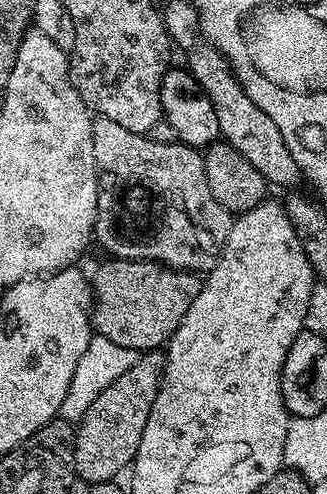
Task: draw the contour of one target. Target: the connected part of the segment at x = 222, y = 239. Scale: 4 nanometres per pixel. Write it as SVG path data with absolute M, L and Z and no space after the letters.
M95 116L93 122L92 151L98 169L98 210L93 240L99 241L114 259L157 261L171 269L197 274L213 269L228 239L232 214L216 201L208 187L203 154L195 146L178 141L154 142L149 135L128 131L128 127L120 127L120 123L112 123L107 117Z

